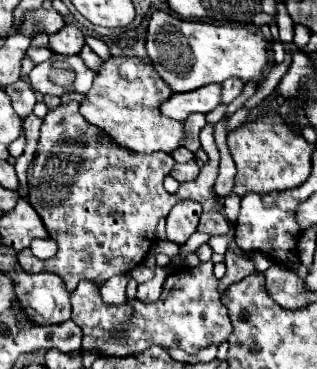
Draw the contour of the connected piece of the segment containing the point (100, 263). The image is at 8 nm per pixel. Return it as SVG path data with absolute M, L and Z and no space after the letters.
M66 102L66 104L60 104L56 110L48 112L48 116L44 118L42 130L40 130L36 156L28 168L28 188L30 188L28 202L42 218L48 234L58 242L56 260L38 260L30 250L18 252L18 262L26 272L52 272L62 278L68 292L74 292L82 280L88 280L92 284L96 282L98 286L102 286L108 278L116 274L126 274L136 264L140 264L154 246L154 234L156 234L158 220L168 216L174 204L192 198L204 208L204 212L218 212L222 208L220 198L212 196L210 192L210 188L214 186L218 178L218 160L220 160L214 134L212 134L214 132L212 126L206 126L202 130L202 148L208 154L208 162L200 168L198 178L194 182L180 184L176 194L168 194L162 182L174 168L172 156L164 152L130 154L106 134L98 138L102 130L88 124L80 116L78 108L80 108L78 102Z

